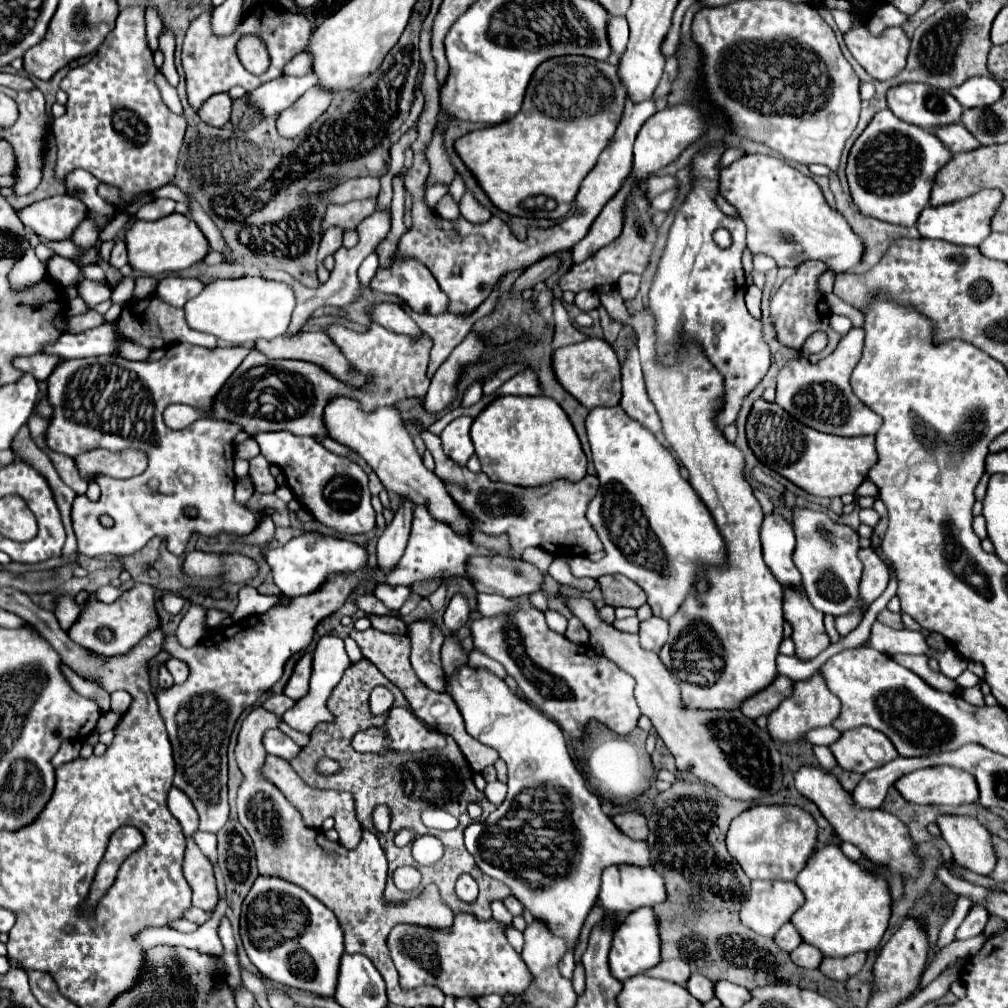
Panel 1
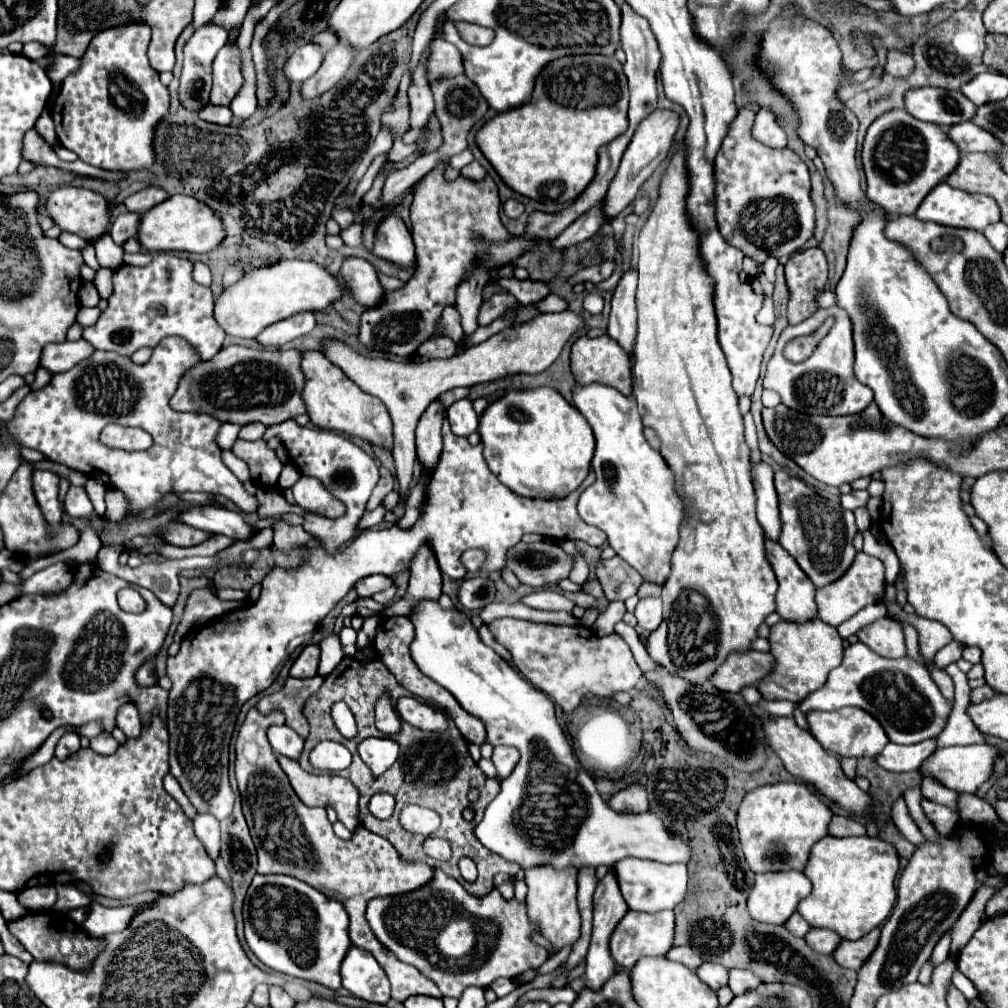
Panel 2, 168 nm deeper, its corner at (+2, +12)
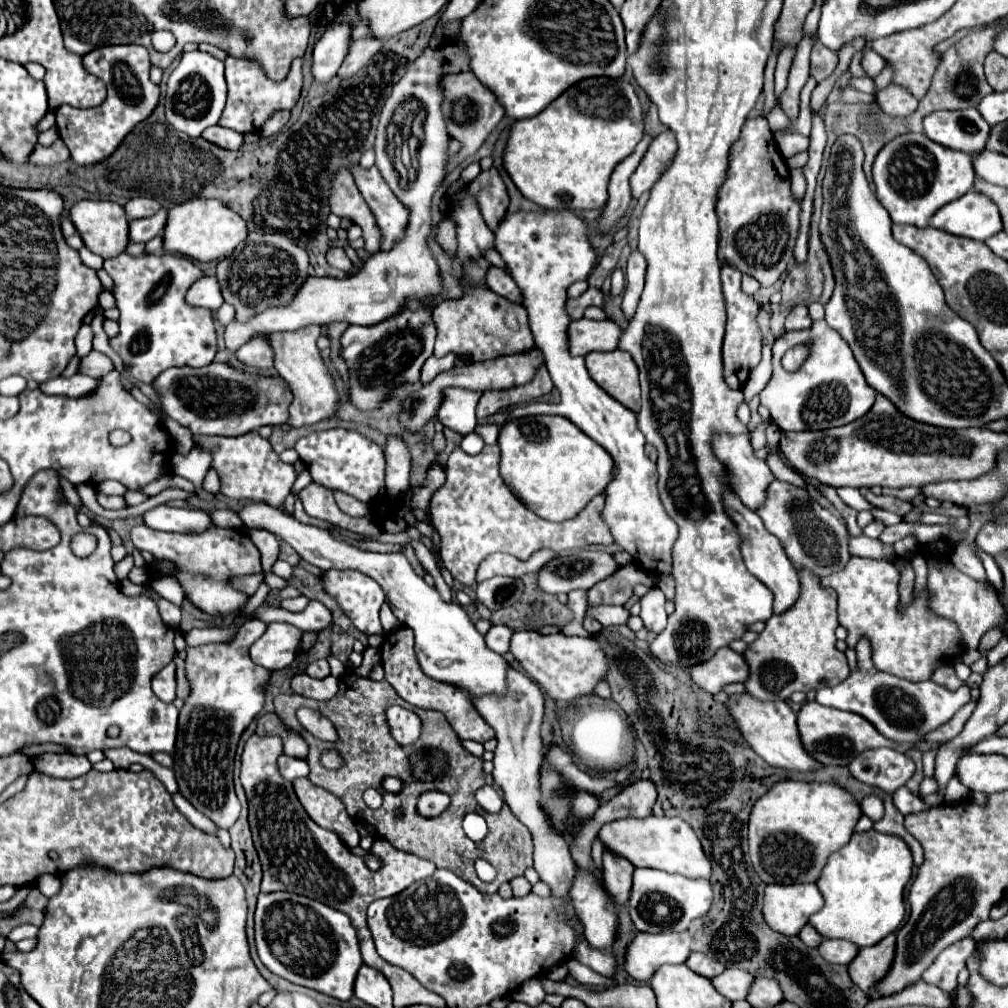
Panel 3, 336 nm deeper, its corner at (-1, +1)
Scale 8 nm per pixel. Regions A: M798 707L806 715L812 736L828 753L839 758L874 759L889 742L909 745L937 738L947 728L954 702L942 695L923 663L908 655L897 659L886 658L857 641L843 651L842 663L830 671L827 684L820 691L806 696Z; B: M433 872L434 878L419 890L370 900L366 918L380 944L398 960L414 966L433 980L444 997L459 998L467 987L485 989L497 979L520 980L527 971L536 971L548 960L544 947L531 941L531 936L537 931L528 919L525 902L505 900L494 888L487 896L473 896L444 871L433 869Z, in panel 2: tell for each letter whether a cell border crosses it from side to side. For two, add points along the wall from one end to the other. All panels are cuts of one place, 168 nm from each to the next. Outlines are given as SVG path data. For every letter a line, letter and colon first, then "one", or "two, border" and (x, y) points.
A: two, border (805, 714), (811, 710), (859, 707), (881, 725), (889, 741)
B: one

